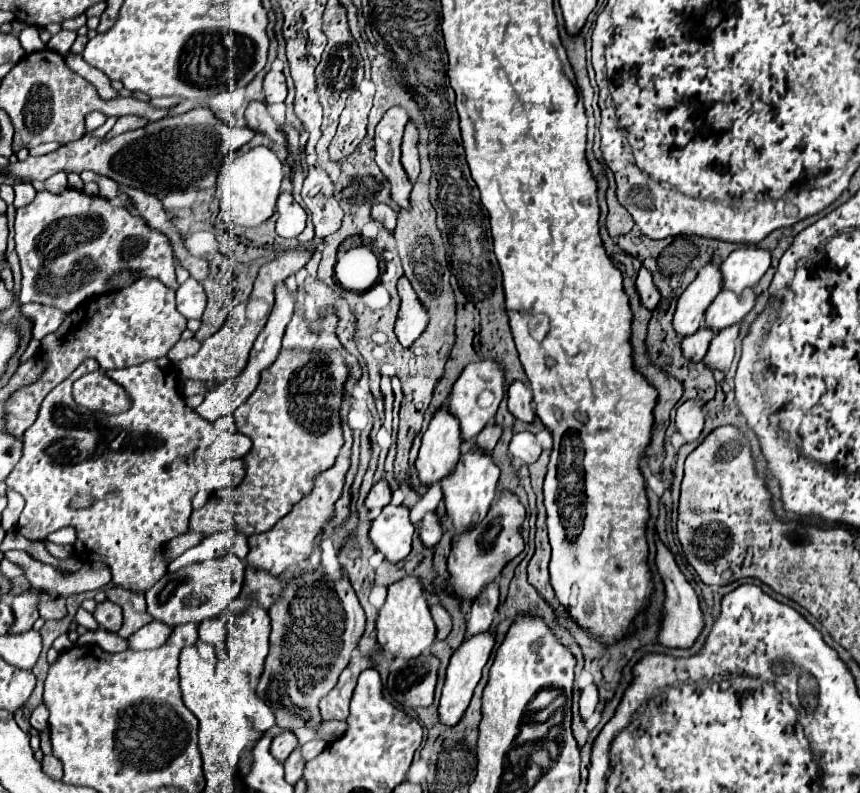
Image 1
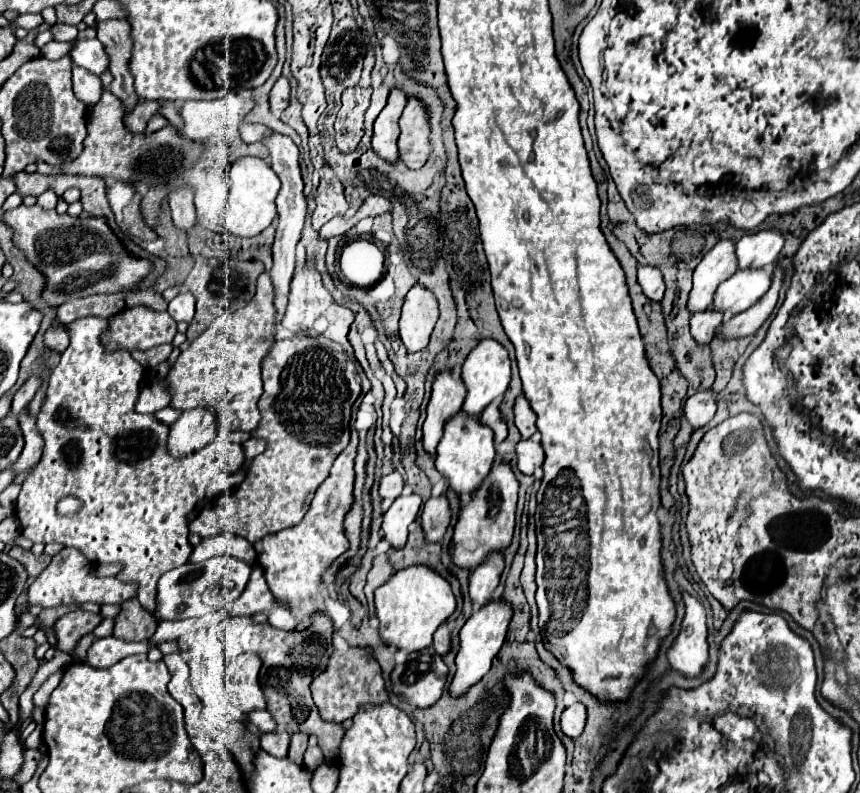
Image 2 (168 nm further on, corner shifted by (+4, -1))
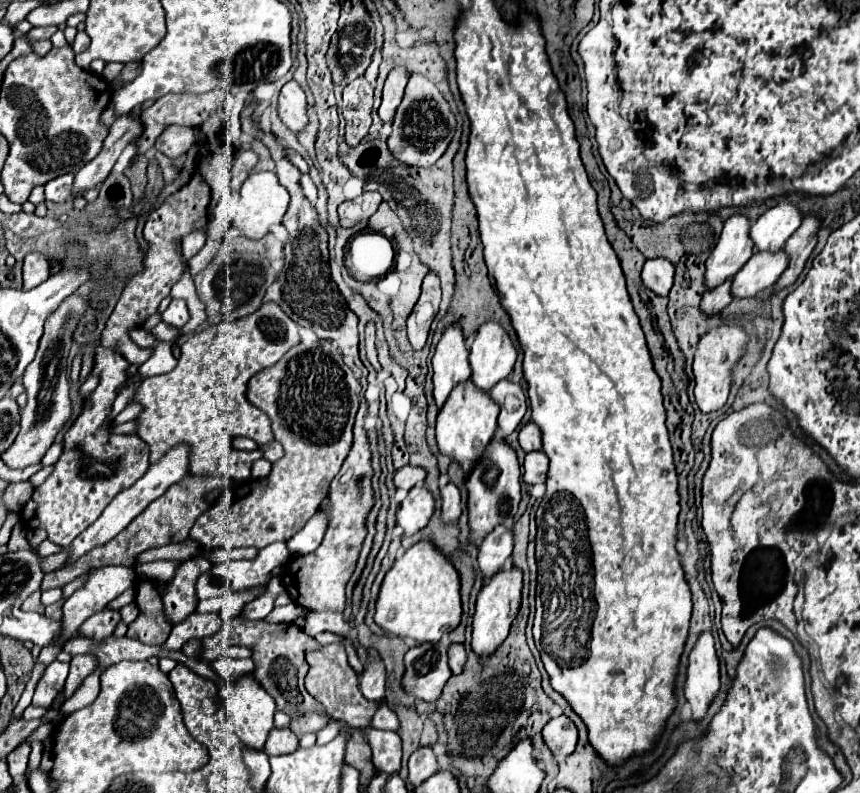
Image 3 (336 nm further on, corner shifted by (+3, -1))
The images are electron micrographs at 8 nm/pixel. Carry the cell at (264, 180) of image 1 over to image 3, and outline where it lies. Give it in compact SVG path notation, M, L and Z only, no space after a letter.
M259 171L251 173L245 183L241 185L241 199L237 205L237 215L233 219L233 227L241 231L241 235L249 239L261 239L265 233L269 233L269 227L275 223L281 223L285 211L289 205L289 193L279 183L277 175L273 171Z

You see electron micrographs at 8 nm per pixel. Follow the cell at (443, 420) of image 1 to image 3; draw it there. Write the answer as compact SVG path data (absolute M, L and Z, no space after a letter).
M447 327L433 355L433 397L439 409L445 405L449 393L471 377L467 355L461 327Z

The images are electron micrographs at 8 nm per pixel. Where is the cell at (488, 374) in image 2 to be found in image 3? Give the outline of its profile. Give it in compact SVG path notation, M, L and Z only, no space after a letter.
M493 321L481 325L469 349L473 385L489 393L499 381L511 375L515 359L517 349L513 347L503 327L499 327Z

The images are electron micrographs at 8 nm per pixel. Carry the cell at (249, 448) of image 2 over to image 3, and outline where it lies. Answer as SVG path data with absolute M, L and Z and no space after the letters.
M271 441L271 443L267 443L267 445L261 445L261 451L263 451L263 457L267 459L267 461L277 461L281 455L283 455L283 447L277 443L277 441Z

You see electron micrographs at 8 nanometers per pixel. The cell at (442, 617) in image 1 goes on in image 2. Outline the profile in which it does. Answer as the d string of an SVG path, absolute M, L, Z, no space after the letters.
M442 625L436 633L434 633L434 649L436 653L442 657L450 651L450 629L446 625Z

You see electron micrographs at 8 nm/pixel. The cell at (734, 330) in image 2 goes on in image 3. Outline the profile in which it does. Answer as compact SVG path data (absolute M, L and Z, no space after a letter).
M805 217L801 227L793 233L793 237L789 237L789 241L783 247L785 253L789 253L789 267L783 271L783 275L775 283L773 291L789 287L797 281L797 277L803 271L811 251L817 245L817 229L819 229L819 219L817 217Z

